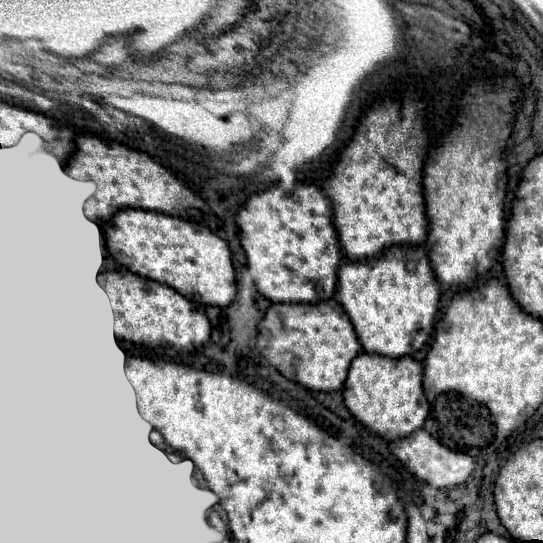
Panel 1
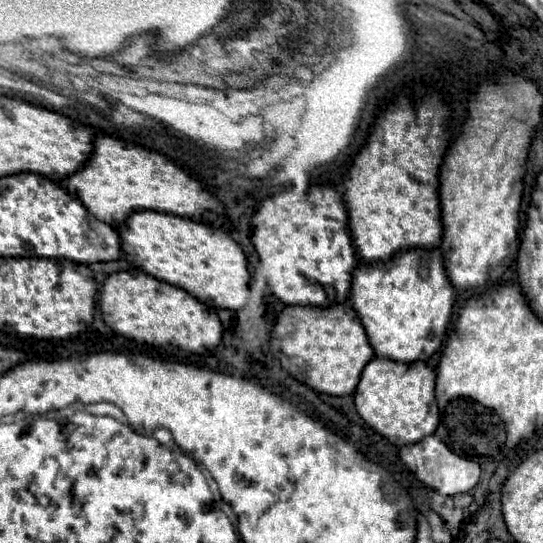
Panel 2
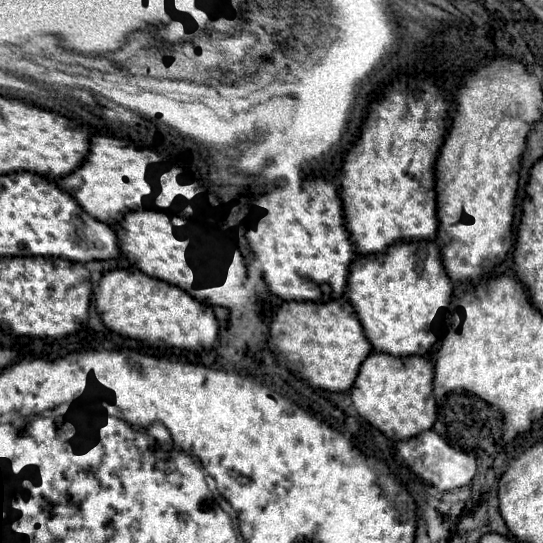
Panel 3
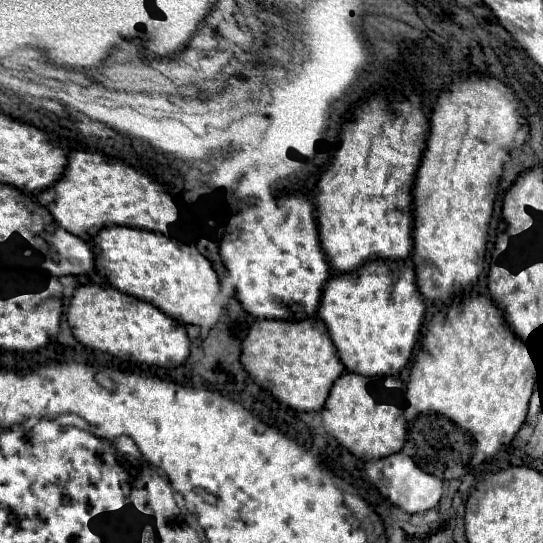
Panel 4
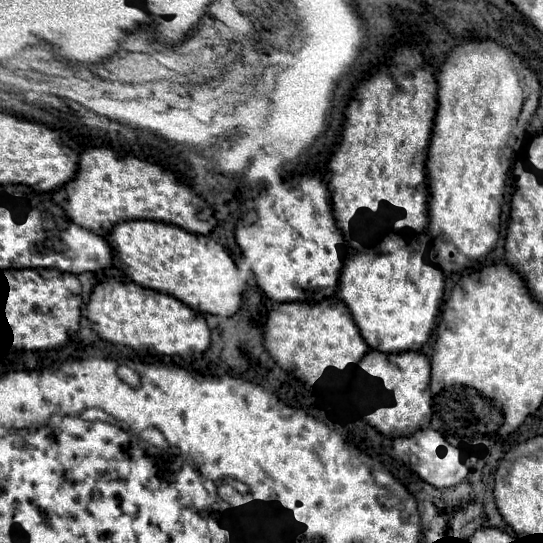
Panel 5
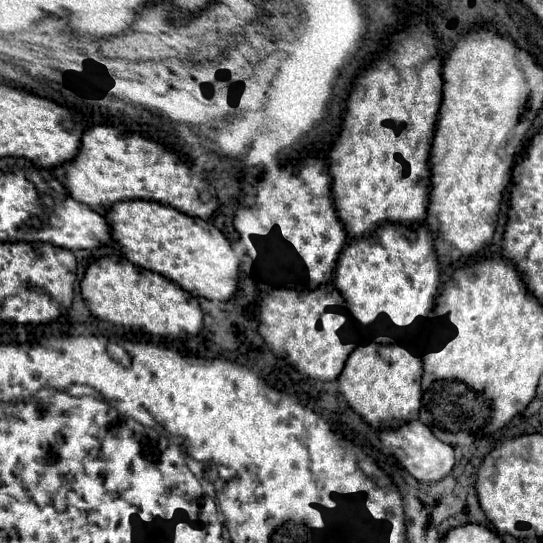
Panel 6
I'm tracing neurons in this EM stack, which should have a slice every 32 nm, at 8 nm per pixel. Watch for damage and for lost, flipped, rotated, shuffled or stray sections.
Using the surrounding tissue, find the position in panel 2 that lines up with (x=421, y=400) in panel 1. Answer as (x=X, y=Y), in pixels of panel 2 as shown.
(x=430, y=407)

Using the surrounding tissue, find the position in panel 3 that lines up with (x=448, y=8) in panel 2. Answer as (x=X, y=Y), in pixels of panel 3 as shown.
(x=440, y=4)

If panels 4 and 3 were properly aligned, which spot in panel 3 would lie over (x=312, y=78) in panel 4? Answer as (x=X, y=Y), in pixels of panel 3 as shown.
(x=335, y=57)

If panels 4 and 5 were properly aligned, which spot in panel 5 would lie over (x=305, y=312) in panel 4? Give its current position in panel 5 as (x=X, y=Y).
(x=323, y=295)

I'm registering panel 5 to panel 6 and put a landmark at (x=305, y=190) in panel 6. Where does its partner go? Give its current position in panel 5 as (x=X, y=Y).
(x=306, y=202)

